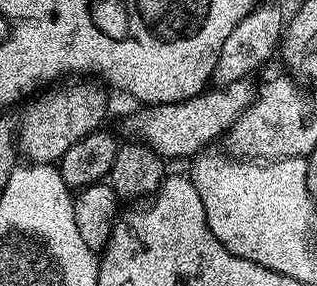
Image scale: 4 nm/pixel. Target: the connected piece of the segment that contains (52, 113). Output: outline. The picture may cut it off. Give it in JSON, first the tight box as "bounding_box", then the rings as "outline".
{"bounding_box":[17,81,109,164],"outline":[[[61,81],[48,89],[42,90],[36,96],[35,101],[24,104],[25,112],[19,115],[17,125],[17,149],[22,156],[30,163],[51,163],[56,164],[83,137],[87,137],[92,131],[98,130],[105,119],[105,110],[109,107],[109,99],[105,96],[106,88],[97,81]]]}

